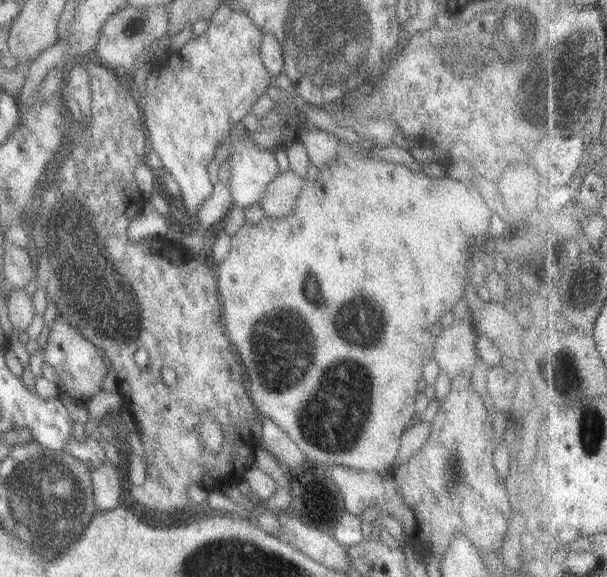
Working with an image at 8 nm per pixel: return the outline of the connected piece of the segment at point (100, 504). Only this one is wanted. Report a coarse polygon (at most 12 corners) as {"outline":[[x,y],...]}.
{"outline":[[110,462],[90,469],[95,512],[118,505],[120,483]]}

